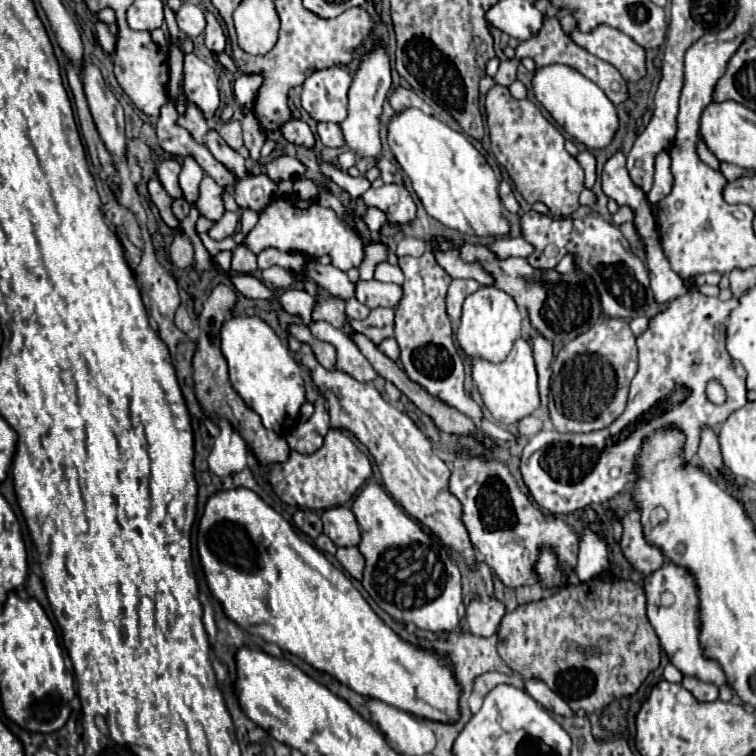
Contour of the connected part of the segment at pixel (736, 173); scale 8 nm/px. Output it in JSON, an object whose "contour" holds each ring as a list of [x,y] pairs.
{"contour":[[[720,163],[720,173],[722,173],[728,181],[734,181],[734,179],[738,179],[738,177],[742,177],[742,175],[748,175],[746,169],[742,169],[742,167],[738,167],[738,165],[732,165],[732,163]]]}

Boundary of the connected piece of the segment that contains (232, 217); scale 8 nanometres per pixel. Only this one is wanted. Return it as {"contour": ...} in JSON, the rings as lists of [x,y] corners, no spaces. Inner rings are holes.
{"contour":[[[226,211],[224,217],[212,225],[212,229],[208,231],[208,235],[210,235],[212,239],[218,239],[218,241],[220,241],[220,239],[226,239],[226,237],[230,237],[230,235],[236,233],[238,221],[240,221],[240,215],[238,215],[238,213]]]}

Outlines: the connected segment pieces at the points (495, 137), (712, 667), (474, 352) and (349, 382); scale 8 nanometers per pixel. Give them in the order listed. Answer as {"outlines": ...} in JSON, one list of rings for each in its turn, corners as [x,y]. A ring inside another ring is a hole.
{"outlines":[[[[494,85],[488,95],[486,95],[486,125],[490,129],[490,141],[492,141],[492,153],[496,155],[498,163],[508,171],[516,191],[530,203],[534,205],[536,201],[544,203],[552,217],[570,217],[578,207],[578,197],[582,193],[582,167],[578,165],[578,161],[564,149],[564,137],[562,133],[540,113],[540,109],[528,101],[528,99],[522,99],[522,101],[516,101],[510,93],[508,93],[508,87],[502,87],[502,85]]],[[[666,559],[666,563],[658,571],[650,573],[644,579],[644,591],[648,599],[648,619],[660,639],[662,649],[670,657],[670,663],[676,665],[682,671],[682,675],[698,677],[712,685],[724,685],[726,683],[724,669],[720,667],[718,661],[706,657],[700,645],[700,597],[694,575],[686,567],[674,565],[670,559]],[[664,591],[670,591],[674,595],[674,603],[670,607],[660,605],[660,595]]],[[[490,285],[490,287],[480,287],[476,293],[466,297],[462,305],[462,319],[456,333],[456,341],[468,357],[500,363],[506,359],[514,341],[520,337],[520,329],[522,329],[522,317],[514,299],[502,289]]],[[[304,343],[298,351],[300,361],[310,369],[314,383],[328,401],[330,423],[336,429],[346,429],[358,437],[362,445],[374,457],[386,491],[406,509],[406,513],[418,519],[422,525],[432,529],[448,547],[456,549],[470,567],[474,567],[474,549],[470,545],[468,533],[460,521],[460,501],[448,491],[450,469],[442,459],[432,453],[432,443],[416,427],[416,423],[398,407],[386,403],[382,395],[370,383],[360,383],[354,377],[324,369],[316,359],[310,347]]]]}

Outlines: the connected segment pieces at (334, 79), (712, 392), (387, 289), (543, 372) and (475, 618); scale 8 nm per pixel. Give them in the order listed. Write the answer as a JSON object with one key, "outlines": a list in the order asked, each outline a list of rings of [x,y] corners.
{"outlines":[[[[340,67],[314,71],[302,83],[302,107],[316,123],[342,123],[348,115],[350,83],[350,73]]],[[[711,380],[706,386],[708,399],[715,404],[722,404],[726,398],[721,396],[721,384],[716,380]]],[[[358,281],[356,283],[356,299],[364,303],[368,309],[390,307],[394,309],[402,297],[402,287],[394,283],[380,281]]],[[[536,335],[530,339],[532,349],[534,349],[534,359],[536,359],[536,371],[538,371],[538,385],[540,385],[540,397],[542,397],[542,417],[548,417],[546,411],[546,395],[548,395],[548,381],[552,375],[550,363],[552,363],[552,343],[542,337]]],[[[474,599],[466,607],[464,617],[470,627],[470,633],[480,637],[492,637],[498,629],[500,619],[504,617],[504,605],[498,599],[490,599],[490,601]]]]}

